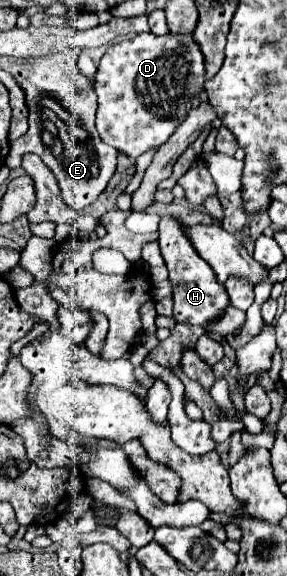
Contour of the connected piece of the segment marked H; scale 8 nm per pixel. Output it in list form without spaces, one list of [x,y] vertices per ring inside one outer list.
[[[163,215],[159,221],[159,245],[161,245],[161,255],[165,259],[165,265],[169,269],[169,281],[173,285],[173,317],[179,323],[191,323],[191,325],[201,325],[205,327],[213,317],[221,315],[221,309],[229,305],[229,297],[225,293],[225,287],[217,283],[217,277],[213,269],[195,253],[193,243],[187,239],[185,225],[171,215]]]

